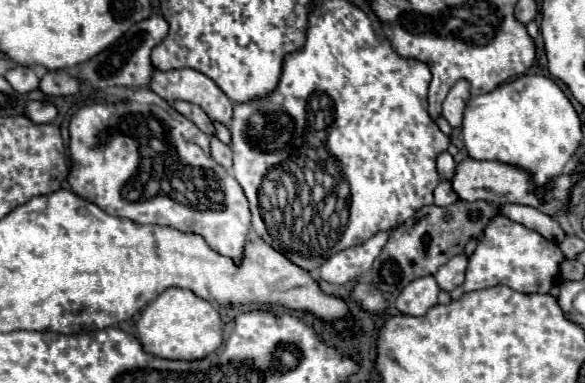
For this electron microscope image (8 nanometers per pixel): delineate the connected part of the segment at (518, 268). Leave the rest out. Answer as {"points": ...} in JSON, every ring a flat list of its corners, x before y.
{"points":[[498,215,490,221,490,227,486,227,474,255,468,261,466,281,450,295,452,299,460,299,468,291,488,289,496,285,508,285,520,293,548,293,552,283,558,281,558,267,562,261,564,255,556,243,550,243,540,233,514,223,504,215]]}

